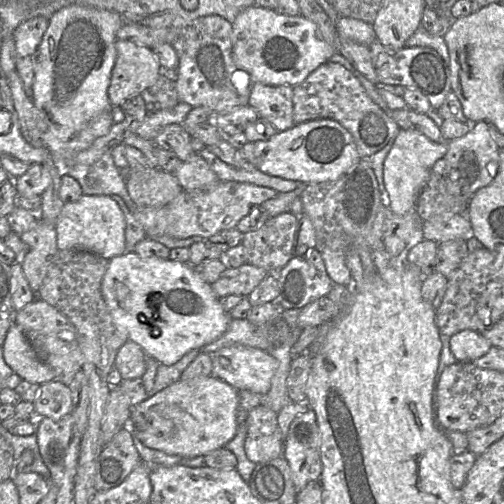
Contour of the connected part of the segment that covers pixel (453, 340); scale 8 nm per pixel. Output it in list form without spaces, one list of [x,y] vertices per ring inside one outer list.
[[[466,329],[450,337],[450,350],[459,362],[473,362],[492,347],[481,333]]]

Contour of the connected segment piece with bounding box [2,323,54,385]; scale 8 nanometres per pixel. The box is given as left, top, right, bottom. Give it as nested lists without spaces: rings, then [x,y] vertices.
[[[16,323],[9,328],[2,351],[6,364],[22,380],[37,385],[54,381],[54,372],[39,360]]]

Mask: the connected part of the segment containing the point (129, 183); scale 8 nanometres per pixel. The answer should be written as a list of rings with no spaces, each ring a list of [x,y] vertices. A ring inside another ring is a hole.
[[[133,146],[124,151],[128,168],[122,168],[122,177],[132,201],[143,207],[163,207],[174,200],[182,187],[174,174],[158,167],[150,167],[145,155]]]

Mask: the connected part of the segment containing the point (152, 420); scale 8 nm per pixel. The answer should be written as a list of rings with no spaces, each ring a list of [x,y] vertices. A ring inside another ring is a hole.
[[[215,376],[197,377],[187,381],[178,380],[141,403],[130,406],[130,417],[126,427],[129,427],[133,437],[148,448],[169,455],[179,455],[182,458],[204,457],[213,450],[225,448],[236,435],[238,405],[238,390]]]

